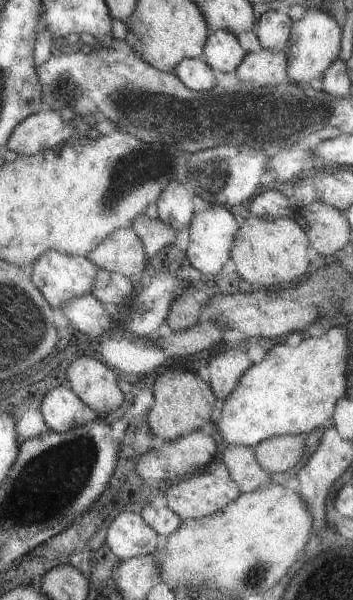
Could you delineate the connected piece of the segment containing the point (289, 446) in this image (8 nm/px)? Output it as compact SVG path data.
M280 435L253 446L256 462L267 473L280 475L303 457L305 435Z

